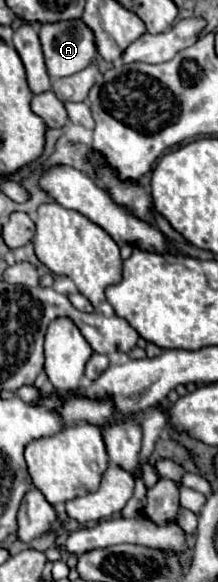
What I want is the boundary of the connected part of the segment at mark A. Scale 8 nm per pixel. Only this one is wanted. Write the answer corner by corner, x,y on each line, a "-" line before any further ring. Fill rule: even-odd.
81,19
45,23
39,29
39,39
51,77
69,77
95,61
95,37

